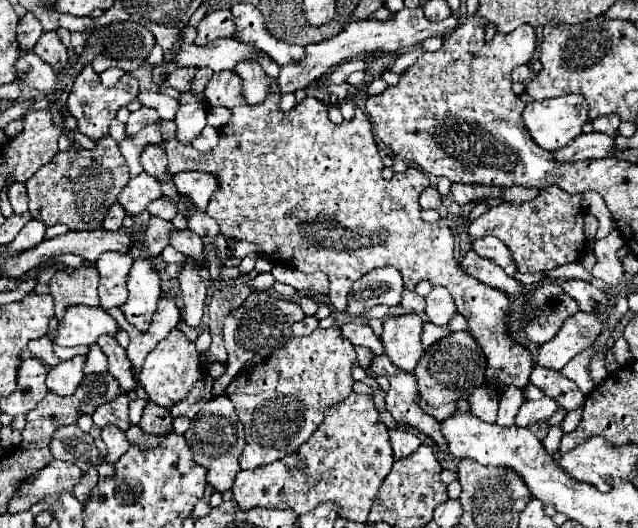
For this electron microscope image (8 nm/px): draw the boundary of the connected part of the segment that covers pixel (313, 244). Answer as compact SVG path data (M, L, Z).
M233 71L215 73L205 87L205 99L211 105L223 105L231 111L231 119L219 129L219 145L215 151L199 153L191 143L181 143L177 139L165 141L165 153L169 159L167 173L175 175L181 171L207 171L219 177L219 191L211 197L207 213L219 223L225 237L243 239L255 243L263 249L265 257L273 257L275 263L299 269L303 273L323 271L329 277L329 305L335 311L347 309L347 295L351 285L375 267L391 265L403 275L403 283L409 291L417 287L419 281L427 279L433 285L443 285L453 293L457 311L469 321L469 333L477 339L487 355L487 383L501 391L501 387L513 383L515 387L525 387L531 373L531 353L511 339L507 315L511 311L511 299L483 283L477 283L457 267L453 257L453 235L445 221L427 223L421 219L419 193L429 187L429 177L415 165L408 170L395 173L393 179L385 181L381 171L381 157L377 151L375 137L371 133L371 123L361 107L355 107L351 121L335 125L327 119L327 107L313 97L303 99L291 111L281 111L281 89L275 79L267 77L269 93L263 103L249 105L243 97L243 79Z

